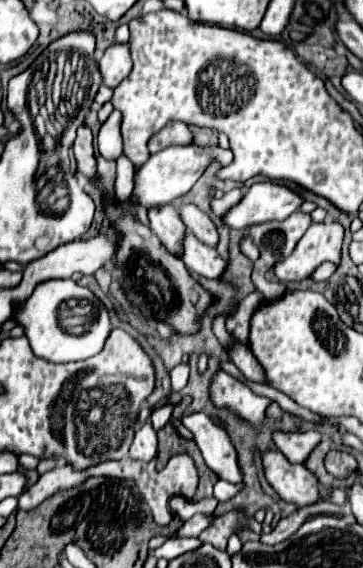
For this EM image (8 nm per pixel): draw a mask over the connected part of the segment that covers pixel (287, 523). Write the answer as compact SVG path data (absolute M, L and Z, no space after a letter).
M300 508L298 512L294 512L294 514L288 516L288 518L282 518L282 520L278 522L278 526L276 526L270 534L260 536L260 542L262 542L262 544L270 544L270 546L280 544L280 542L284 542L286 538L290 538L290 536L300 528L302 522L304 522L304 508Z

